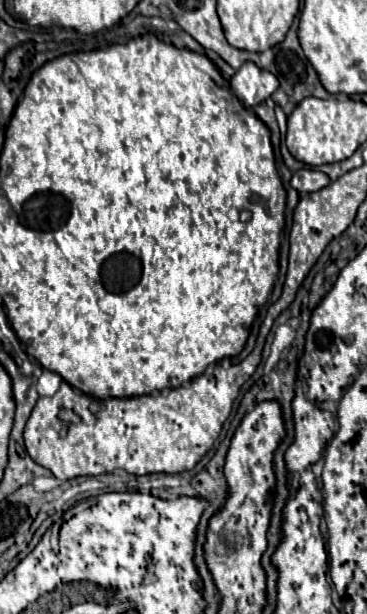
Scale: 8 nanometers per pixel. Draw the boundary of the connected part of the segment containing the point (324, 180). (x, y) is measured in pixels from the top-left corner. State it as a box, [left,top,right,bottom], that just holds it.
[291,169,329,191]

